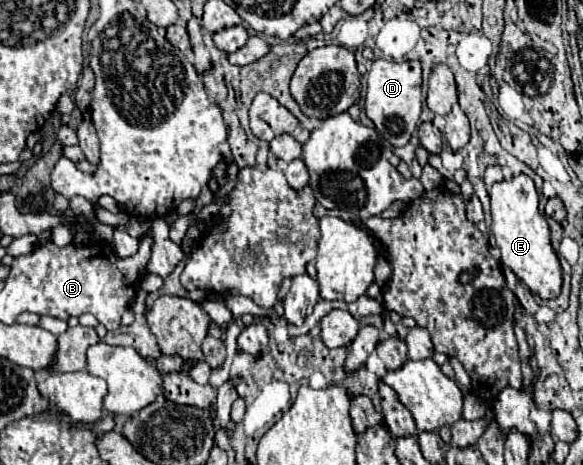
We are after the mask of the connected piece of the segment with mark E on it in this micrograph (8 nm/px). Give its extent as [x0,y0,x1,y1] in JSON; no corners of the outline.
[490,174,562,300]

